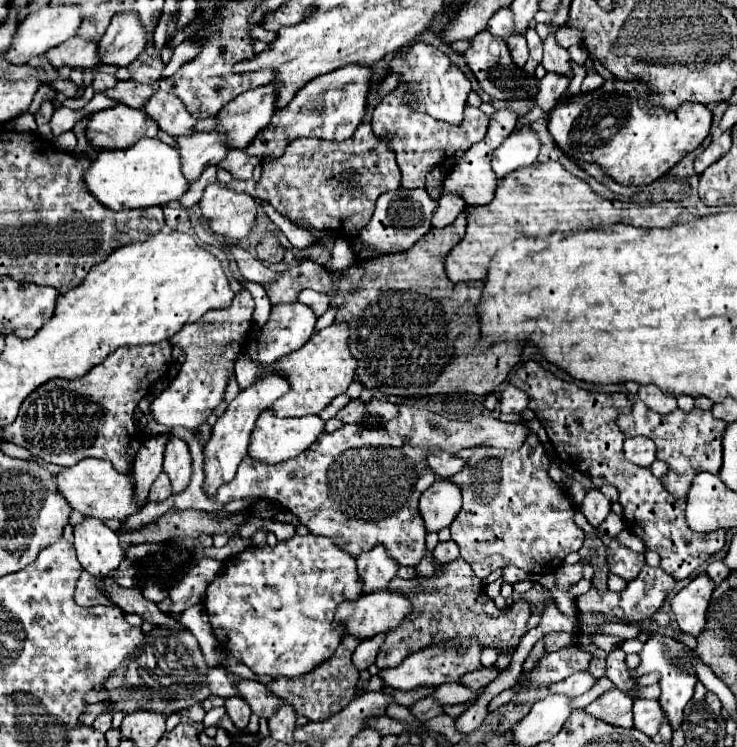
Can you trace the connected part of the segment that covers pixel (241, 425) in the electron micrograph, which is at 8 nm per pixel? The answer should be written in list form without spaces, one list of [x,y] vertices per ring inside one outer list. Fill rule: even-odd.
[[[267,372],[263,374],[259,380],[255,380],[249,388],[241,390],[239,396],[235,400],[231,400],[225,408],[225,412],[217,418],[215,426],[213,426],[213,434],[211,434],[211,440],[207,442],[203,454],[205,454],[205,490],[209,494],[215,494],[215,490],[229,482],[235,472],[237,472],[237,466],[243,458],[243,454],[247,452],[249,448],[249,440],[251,440],[251,432],[255,428],[255,420],[257,416],[261,414],[261,410],[269,408],[277,398],[281,398],[283,394],[287,394],[291,390],[287,378],[281,374],[281,372]]]

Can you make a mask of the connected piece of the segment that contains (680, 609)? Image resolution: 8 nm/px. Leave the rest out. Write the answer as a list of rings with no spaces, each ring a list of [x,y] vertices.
[[[699,574],[683,590],[675,594],[675,598],[671,600],[671,612],[675,616],[677,626],[683,632],[697,636],[703,630],[705,610],[709,606],[713,588],[715,582],[707,574]]]

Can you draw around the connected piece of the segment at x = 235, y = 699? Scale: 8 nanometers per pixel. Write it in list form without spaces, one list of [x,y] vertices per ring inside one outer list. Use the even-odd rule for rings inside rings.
[[[231,696],[231,698],[225,698],[225,708],[227,708],[227,714],[233,720],[233,724],[237,728],[245,730],[252,714],[247,702],[243,698],[239,698],[239,696]]]

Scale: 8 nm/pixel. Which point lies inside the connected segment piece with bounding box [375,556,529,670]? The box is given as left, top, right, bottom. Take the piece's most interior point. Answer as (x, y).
(452, 602)

